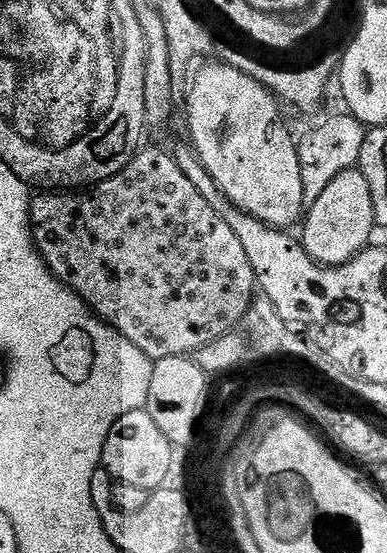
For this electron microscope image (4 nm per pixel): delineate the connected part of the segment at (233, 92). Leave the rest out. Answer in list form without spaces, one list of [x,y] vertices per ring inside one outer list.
[[[214,61],[209,63],[197,76],[193,79],[193,84],[189,87],[189,96],[185,99],[185,119],[189,122],[189,136],[188,142],[191,144],[197,156],[201,158],[201,163],[207,169],[207,173],[211,173],[211,177],[215,179],[215,185],[219,185],[219,189],[230,199],[230,201],[237,206],[240,211],[245,211],[251,217],[258,219],[265,223],[267,227],[276,227],[278,229],[288,229],[302,218],[304,207],[304,191],[303,180],[300,173],[299,153],[297,152],[298,144],[295,139],[289,136],[289,131],[285,128],[285,123],[281,120],[281,111],[279,100],[272,92],[264,85],[249,76],[247,73],[240,71],[240,69],[233,67],[231,64],[222,61]]]

